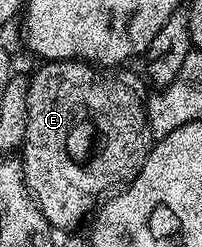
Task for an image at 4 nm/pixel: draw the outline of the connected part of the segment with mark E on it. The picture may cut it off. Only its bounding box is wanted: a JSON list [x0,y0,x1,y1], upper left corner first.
[19,59,151,231]

